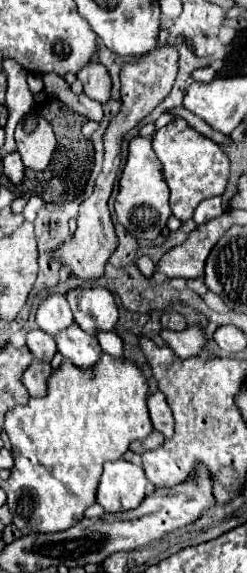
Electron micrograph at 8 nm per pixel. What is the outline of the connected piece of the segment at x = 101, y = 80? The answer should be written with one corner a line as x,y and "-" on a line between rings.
89,62
77,72
77,78
83,82
83,90
89,98
101,104
105,104
111,98
111,78
101,62

